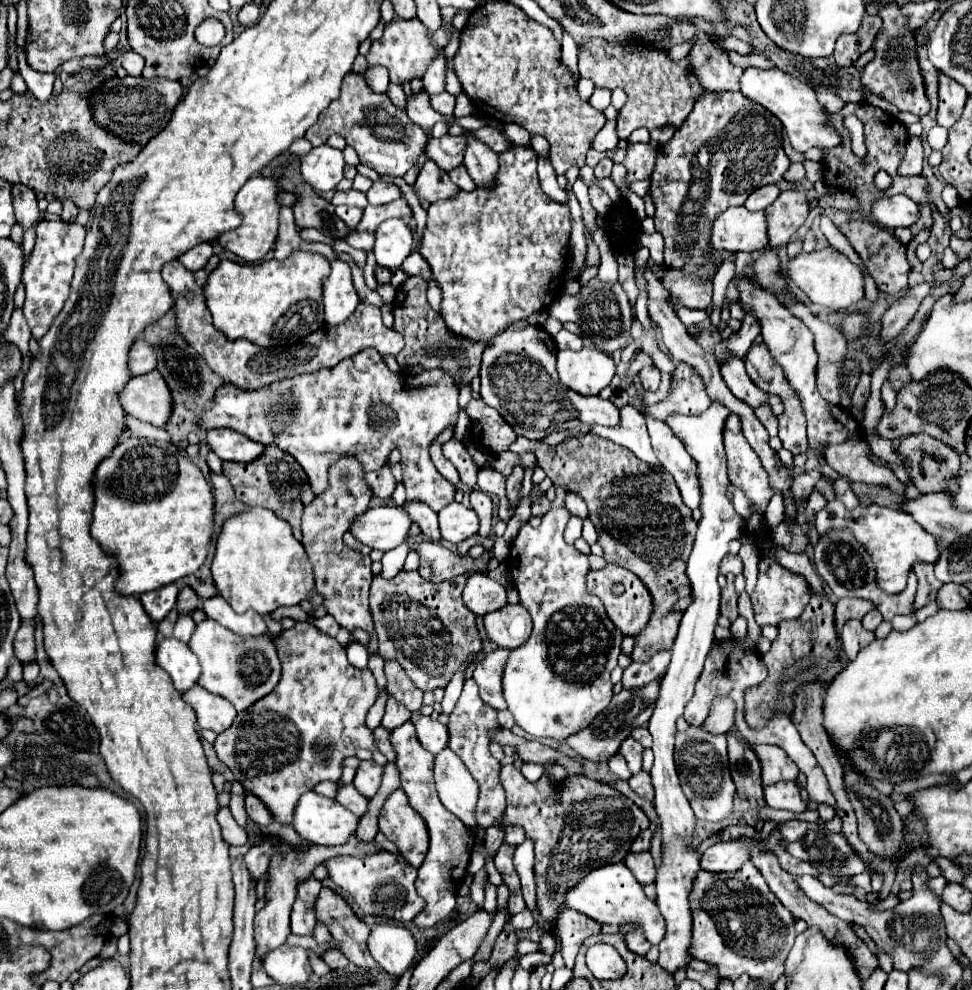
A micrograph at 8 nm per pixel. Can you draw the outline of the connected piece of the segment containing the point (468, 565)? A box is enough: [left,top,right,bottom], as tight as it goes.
[417,541,491,581]

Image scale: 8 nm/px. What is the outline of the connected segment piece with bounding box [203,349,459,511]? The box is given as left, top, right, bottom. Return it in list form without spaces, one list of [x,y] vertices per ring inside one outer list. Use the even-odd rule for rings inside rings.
[[[365,349],[331,369],[283,379],[255,391],[225,383],[217,389],[203,427],[227,427],[263,445],[277,445],[297,459],[317,495],[329,487],[327,471],[337,459],[351,455],[369,473],[381,469],[393,449],[401,449],[407,501],[421,501],[441,511],[453,501],[455,487],[431,463],[429,445],[447,427],[457,425],[459,389],[439,369],[413,375],[413,381],[419,381],[419,389],[413,387],[411,393],[403,375],[389,371],[375,349]]]

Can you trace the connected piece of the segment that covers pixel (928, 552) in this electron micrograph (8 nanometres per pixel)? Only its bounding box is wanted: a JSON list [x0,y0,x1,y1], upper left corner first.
[817,501,941,593]

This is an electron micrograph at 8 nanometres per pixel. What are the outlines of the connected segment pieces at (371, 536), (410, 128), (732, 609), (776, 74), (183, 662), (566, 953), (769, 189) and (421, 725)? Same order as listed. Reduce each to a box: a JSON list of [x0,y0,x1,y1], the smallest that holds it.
[[351,507,411,551],[305,73,427,177],[720,575,738,623],[741,67,843,153],[155,637,201,693],[557,909,601,969],[745,185,781,211],[411,711,449,753]]

